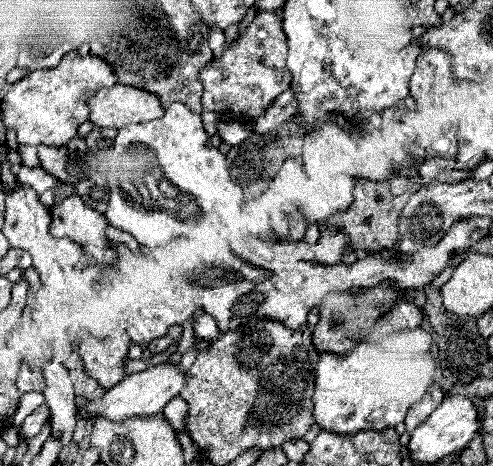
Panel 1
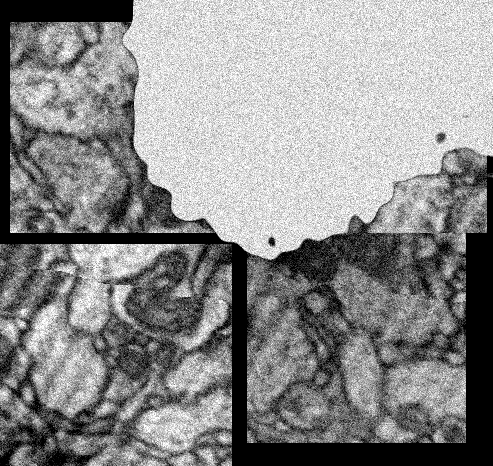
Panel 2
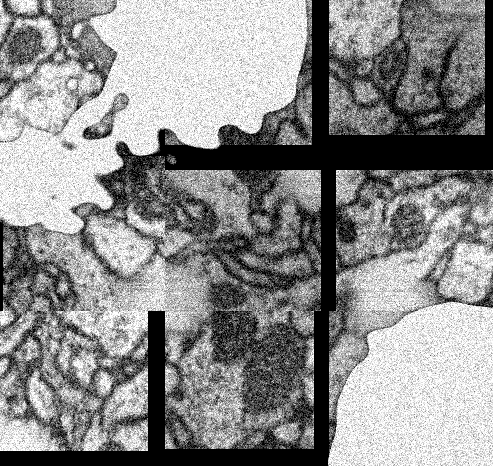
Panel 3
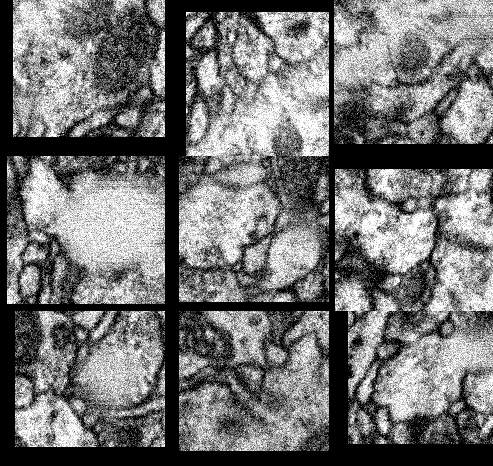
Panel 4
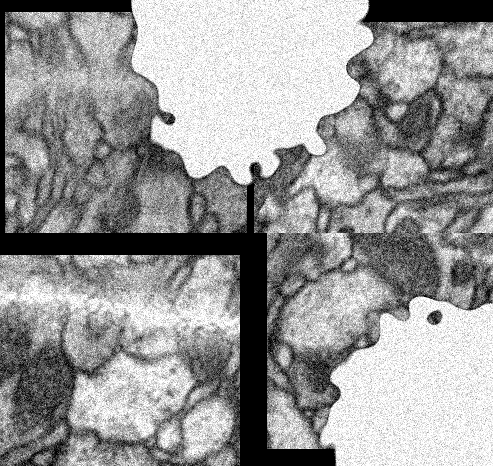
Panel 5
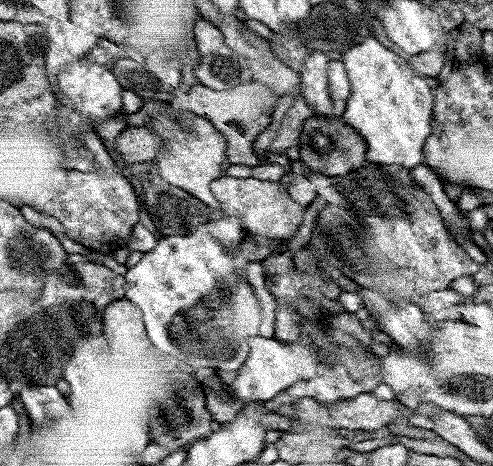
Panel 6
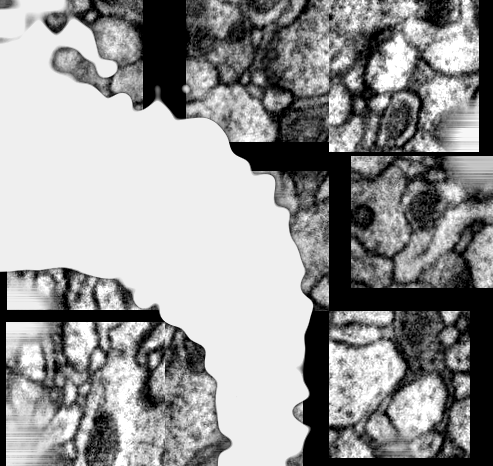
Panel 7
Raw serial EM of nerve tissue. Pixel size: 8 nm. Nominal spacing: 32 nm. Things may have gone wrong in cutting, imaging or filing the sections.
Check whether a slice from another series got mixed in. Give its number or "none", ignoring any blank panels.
none

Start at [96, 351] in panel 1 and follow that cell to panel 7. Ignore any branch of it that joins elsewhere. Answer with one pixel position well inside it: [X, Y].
[80, 338]

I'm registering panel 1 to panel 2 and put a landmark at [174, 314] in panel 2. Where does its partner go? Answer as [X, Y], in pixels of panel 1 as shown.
[135, 191]

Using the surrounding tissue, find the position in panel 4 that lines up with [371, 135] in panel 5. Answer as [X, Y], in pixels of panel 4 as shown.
[364, 307]

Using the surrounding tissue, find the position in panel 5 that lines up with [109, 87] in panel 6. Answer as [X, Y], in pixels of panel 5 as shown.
[412, 89]

